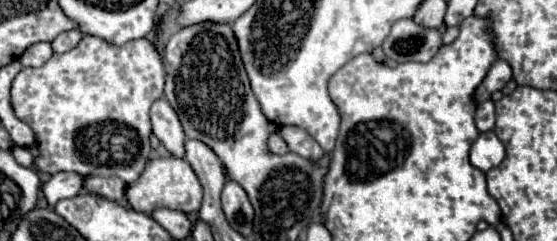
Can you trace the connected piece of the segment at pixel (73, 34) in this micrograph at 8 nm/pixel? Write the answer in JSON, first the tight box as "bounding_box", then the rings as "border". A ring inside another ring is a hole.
{"bounding_box":[53,30,83,54],"border":[[[67,30],[67,32],[59,34],[59,38],[55,38],[53,50],[55,50],[57,54],[59,54],[59,52],[67,52],[67,50],[75,48],[81,38],[83,38],[83,32],[81,32],[81,30]]]}

